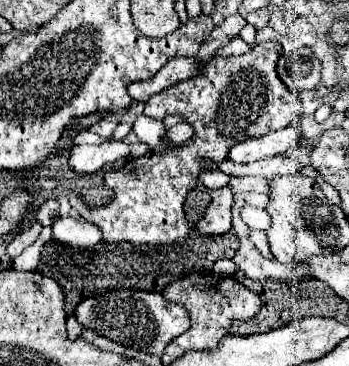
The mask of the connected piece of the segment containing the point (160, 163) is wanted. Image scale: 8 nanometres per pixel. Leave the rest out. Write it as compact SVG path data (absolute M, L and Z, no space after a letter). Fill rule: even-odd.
M276 41L256 43L244 55L214 55L198 77L180 81L150 97L144 107L144 115L152 119L180 115L194 129L190 141L184 143L184 149L146 153L144 157L126 161L126 165L122 165L118 171L104 173L102 181L112 191L106 207L90 209L78 195L72 195L72 207L82 219L94 221L102 229L106 243L128 241L134 245L168 245L174 241L184 241L192 229L204 235L228 233L232 227L232 189L228 185L222 189L208 189L198 181L198 175L218 169L218 165L228 159L232 145L242 143L248 137L262 137L270 131L292 125L302 117L300 97L286 89L286 85L282 85L278 79L278 57L280 43ZM192 189L206 191L212 197L204 217L196 227L188 227L184 217L184 201Z

